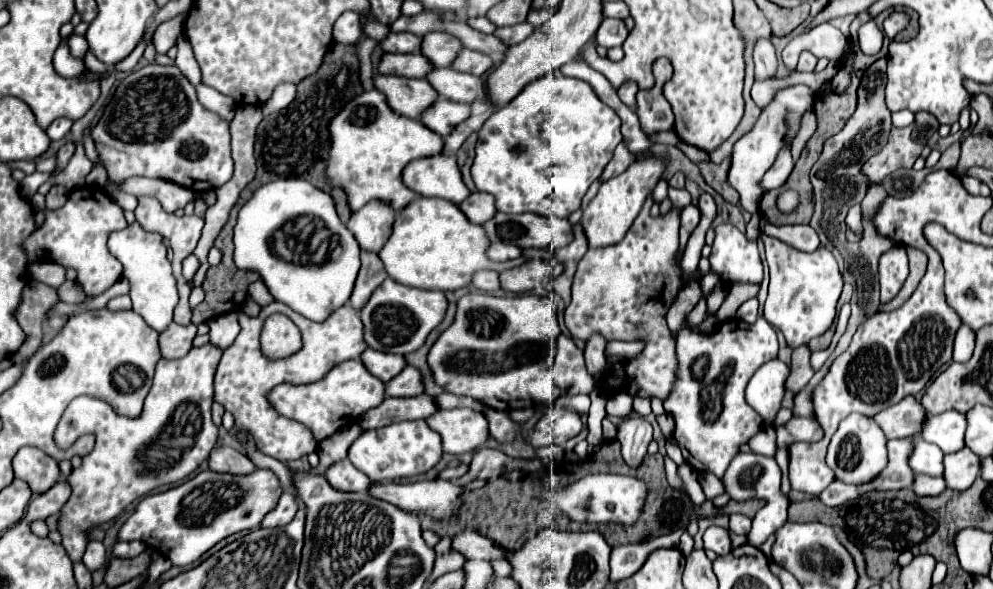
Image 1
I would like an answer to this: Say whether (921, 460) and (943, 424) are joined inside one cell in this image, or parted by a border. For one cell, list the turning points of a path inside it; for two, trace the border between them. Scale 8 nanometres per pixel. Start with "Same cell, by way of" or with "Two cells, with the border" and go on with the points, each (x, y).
Two cells, with the border (919, 438), (926, 440), (931, 444), (936, 444), (946, 455)

